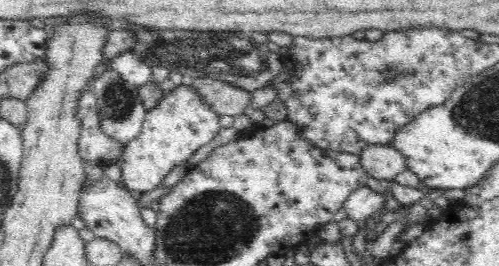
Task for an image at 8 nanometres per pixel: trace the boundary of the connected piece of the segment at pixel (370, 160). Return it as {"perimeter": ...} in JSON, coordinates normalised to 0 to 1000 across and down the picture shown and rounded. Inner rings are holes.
{"perimeter":[[[782,541],[739,549],[717,586],[721,628],[737,669],[764,684],[794,684],[814,635],[812,598]]]}

